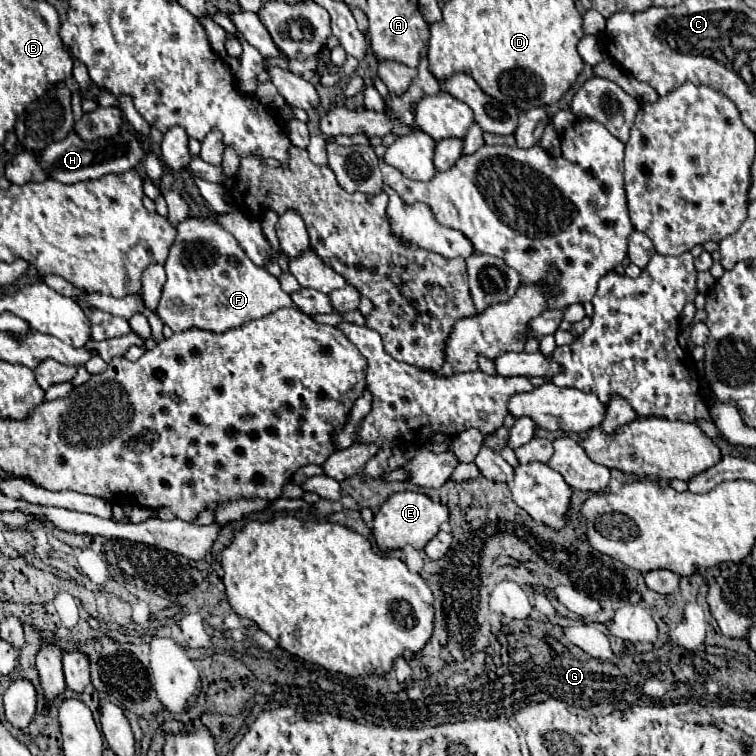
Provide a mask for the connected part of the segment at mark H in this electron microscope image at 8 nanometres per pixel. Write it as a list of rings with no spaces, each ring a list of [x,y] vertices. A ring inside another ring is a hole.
[[[122,129],[112,137],[102,137],[96,141],[84,141],[78,137],[76,131],[70,131],[68,137],[62,141],[54,141],[48,145],[40,155],[40,165],[44,171],[48,171],[50,179],[56,179],[60,183],[76,183],[76,181],[90,181],[98,179],[108,173],[124,173],[134,169],[144,159],[144,149],[134,131]]]

